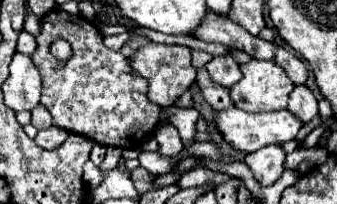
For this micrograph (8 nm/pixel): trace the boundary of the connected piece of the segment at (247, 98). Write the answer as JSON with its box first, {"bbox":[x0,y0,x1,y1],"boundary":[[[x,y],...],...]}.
{"bbox":[229,61,295,113],"boundary":[[[249,61],[241,65],[243,79],[229,89],[235,107],[249,113],[287,109],[295,83],[287,79],[275,61]]]}

